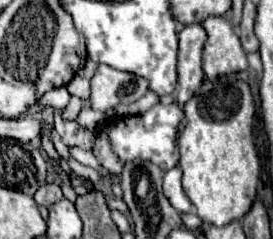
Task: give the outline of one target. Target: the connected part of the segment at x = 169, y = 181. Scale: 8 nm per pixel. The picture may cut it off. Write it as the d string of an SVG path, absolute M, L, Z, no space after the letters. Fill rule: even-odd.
M174 166L172 170L168 170L164 174L164 194L170 200L170 204L182 214L182 212L190 212L192 204L190 204L188 196L184 194L180 180L182 180L182 170L178 166Z

